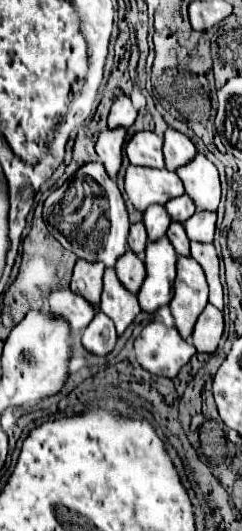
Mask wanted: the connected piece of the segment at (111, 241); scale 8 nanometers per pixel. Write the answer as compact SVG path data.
M100 161L84 163L68 181L68 187L56 189L46 199L44 223L64 249L86 261L102 261L106 267L114 267L116 259L126 251L130 227L128 209L116 181L106 175L106 169Z

